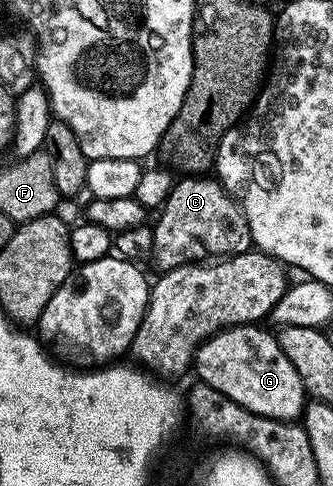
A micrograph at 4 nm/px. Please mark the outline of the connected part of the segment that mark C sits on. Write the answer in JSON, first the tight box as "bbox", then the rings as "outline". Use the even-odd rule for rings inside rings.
{"bbox":[150,175,253,271],"outline":[[[183,175],[176,180],[169,199],[158,210],[159,218],[153,221],[153,247],[150,260],[155,261],[156,270],[166,271],[182,265],[203,263],[208,259],[232,257],[238,253],[246,253],[253,242],[249,223],[241,211],[241,207],[227,193],[226,187],[211,175]]]}

